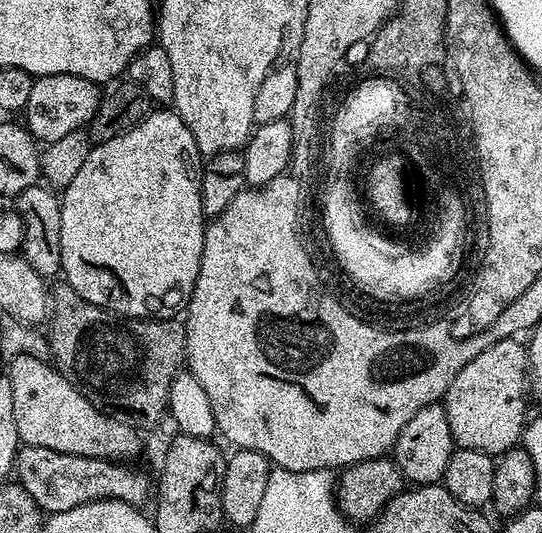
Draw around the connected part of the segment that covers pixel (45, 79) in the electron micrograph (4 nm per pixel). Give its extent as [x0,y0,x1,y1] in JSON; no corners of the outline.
[22,74,101,145]

